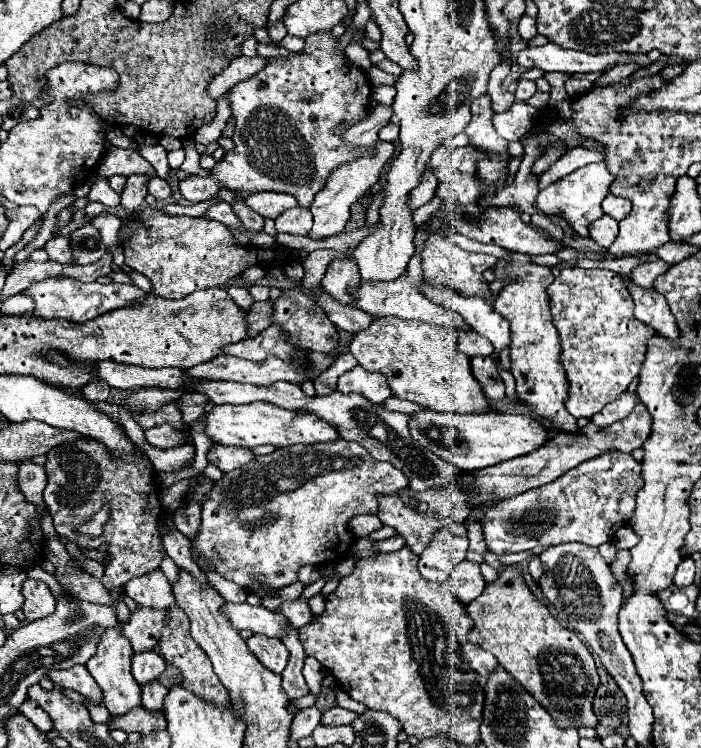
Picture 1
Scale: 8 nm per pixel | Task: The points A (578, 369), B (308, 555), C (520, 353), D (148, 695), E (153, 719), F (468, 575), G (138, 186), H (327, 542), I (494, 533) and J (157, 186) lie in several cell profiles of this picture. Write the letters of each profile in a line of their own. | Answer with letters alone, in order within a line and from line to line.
A
B H
C
D
E
F
G
I
J

